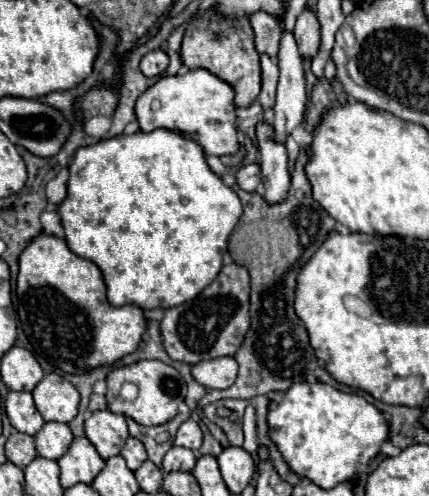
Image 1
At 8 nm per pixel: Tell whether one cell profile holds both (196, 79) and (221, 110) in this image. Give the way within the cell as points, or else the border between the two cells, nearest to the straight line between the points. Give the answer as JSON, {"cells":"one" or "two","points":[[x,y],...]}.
{"cells":"one","points":[[205,94],[221,109]]}

